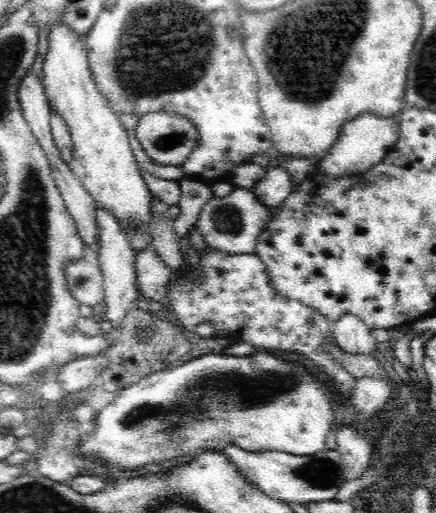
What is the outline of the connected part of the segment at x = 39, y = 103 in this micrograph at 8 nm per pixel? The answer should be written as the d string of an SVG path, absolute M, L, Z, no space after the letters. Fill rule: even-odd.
M34 71L28 73L19 81L20 105L22 105L22 115L28 121L32 133L36 135L38 141L52 141L50 135L50 117L52 117L51 107L46 97L44 97L44 86L42 77L34 75Z

